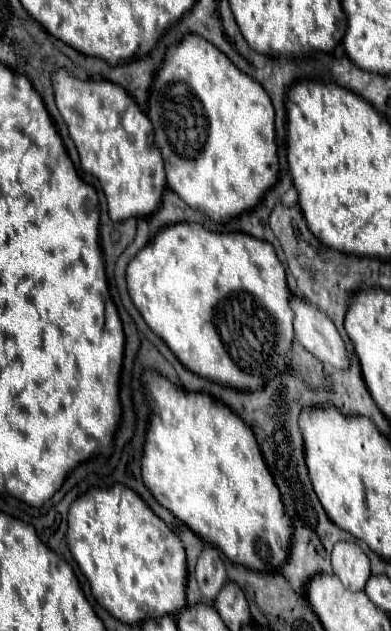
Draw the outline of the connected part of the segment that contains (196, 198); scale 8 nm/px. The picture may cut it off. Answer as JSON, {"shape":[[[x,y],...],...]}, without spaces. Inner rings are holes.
{"shape":[[[190,33],[176,47],[168,49],[164,65],[154,77],[146,113],[154,125],[168,187],[210,221],[226,223],[242,211],[254,209],[264,193],[278,183],[274,107],[268,93],[204,37]]]}

